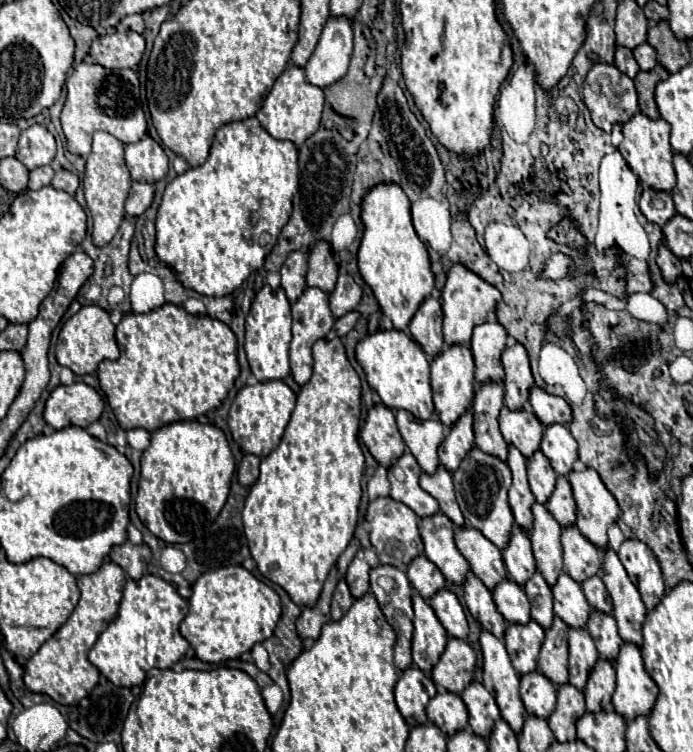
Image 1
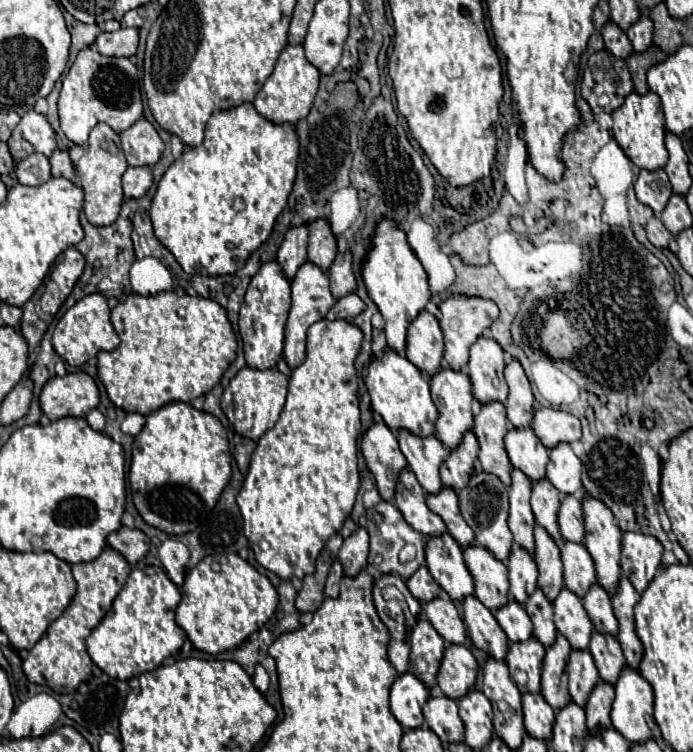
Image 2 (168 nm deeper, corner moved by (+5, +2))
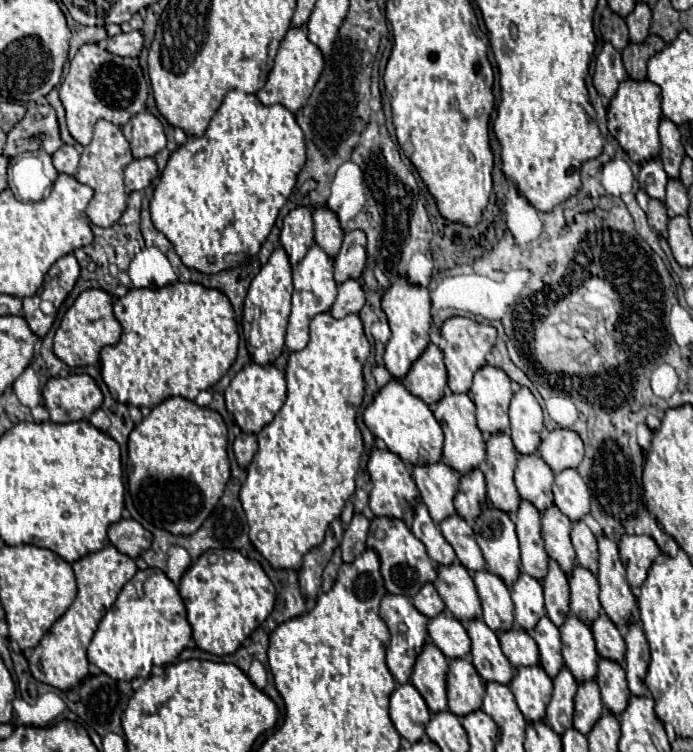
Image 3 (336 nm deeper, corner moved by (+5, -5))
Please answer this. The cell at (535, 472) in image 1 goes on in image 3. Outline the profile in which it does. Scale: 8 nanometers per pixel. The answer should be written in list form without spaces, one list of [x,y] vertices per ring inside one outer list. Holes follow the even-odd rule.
[[[551,504],[541,512],[541,530],[547,554],[559,562],[565,574],[569,574],[575,566],[575,550],[569,538],[571,520],[555,504]]]

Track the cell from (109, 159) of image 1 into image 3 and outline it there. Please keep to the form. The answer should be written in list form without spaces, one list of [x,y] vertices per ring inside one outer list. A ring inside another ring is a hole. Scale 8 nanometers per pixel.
[[[99,120],[95,124],[95,134],[93,134],[93,140],[91,144],[87,146],[87,166],[83,166],[77,174],[77,180],[81,184],[87,184],[93,188],[93,198],[87,206],[87,216],[89,220],[95,224],[95,226],[101,226],[101,228],[107,228],[111,224],[115,224],[121,216],[121,212],[125,210],[127,206],[127,190],[125,190],[125,184],[123,184],[123,170],[127,168],[127,164],[133,160],[131,156],[131,148],[121,132],[119,126],[107,122],[107,120]]]

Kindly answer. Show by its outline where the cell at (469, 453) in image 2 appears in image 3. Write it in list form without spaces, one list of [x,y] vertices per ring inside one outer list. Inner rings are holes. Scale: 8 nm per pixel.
[[[473,468],[471,472],[459,478],[459,492],[455,494],[455,508],[459,516],[463,516],[465,520],[473,520],[475,512],[479,512],[479,504],[485,498],[487,498],[485,478],[479,468]]]

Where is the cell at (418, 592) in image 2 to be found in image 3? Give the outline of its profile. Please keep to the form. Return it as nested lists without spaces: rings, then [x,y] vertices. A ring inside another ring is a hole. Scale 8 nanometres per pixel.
[[[425,584],[415,596],[413,596],[413,606],[419,608],[419,612],[423,612],[427,618],[437,616],[439,612],[445,610],[445,604],[441,600],[441,596],[437,594],[433,584]]]

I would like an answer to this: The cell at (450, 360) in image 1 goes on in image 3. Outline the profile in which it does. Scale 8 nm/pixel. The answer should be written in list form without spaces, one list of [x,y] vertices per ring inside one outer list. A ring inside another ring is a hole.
[[[445,394],[433,410],[439,420],[445,440],[443,440],[443,462],[449,464],[455,472],[467,472],[467,468],[475,468],[475,464],[485,462],[485,440],[475,422],[475,404],[467,394]]]

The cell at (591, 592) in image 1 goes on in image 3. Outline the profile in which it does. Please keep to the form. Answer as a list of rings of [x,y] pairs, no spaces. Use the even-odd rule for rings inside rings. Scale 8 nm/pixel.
[[[599,614],[593,620],[591,632],[593,632],[593,638],[597,642],[597,654],[601,658],[609,658],[609,660],[615,660],[615,662],[623,664],[625,640],[623,640],[619,628],[609,620],[607,614]]]

